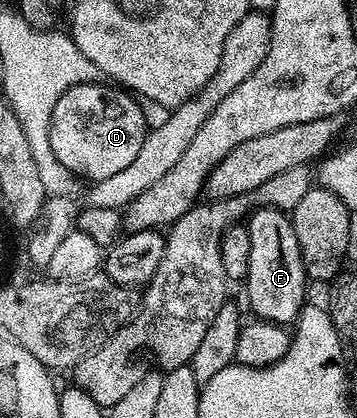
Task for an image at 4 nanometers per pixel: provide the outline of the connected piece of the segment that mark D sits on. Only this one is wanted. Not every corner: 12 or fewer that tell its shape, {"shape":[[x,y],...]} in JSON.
{"shape":[[109,83],[55,103],[51,151],[89,183],[139,155],[147,113]]}

